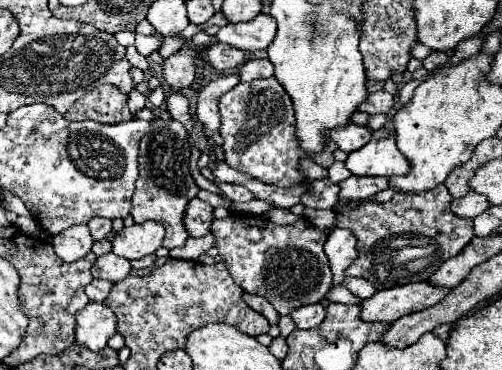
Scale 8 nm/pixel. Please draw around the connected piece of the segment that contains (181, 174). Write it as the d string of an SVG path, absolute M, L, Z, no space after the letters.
M156 117L150 125L150 131L140 139L140 157L138 157L138 179L136 179L136 191L134 191L134 209L132 209L132 217L134 217L134 223L142 223L146 219L154 219L158 223L162 223L166 227L166 243L164 247L166 249L174 249L174 247L182 247L188 239L188 231L184 227L184 211L186 211L186 205L190 199L194 199L198 195L198 185L190 173L190 141L188 141L188 133L184 129L182 123L174 121L174 119L160 119Z

